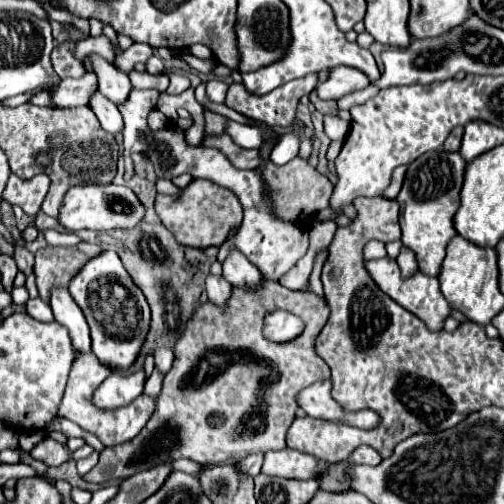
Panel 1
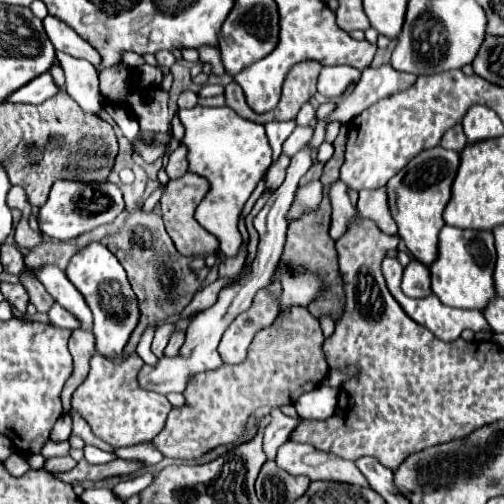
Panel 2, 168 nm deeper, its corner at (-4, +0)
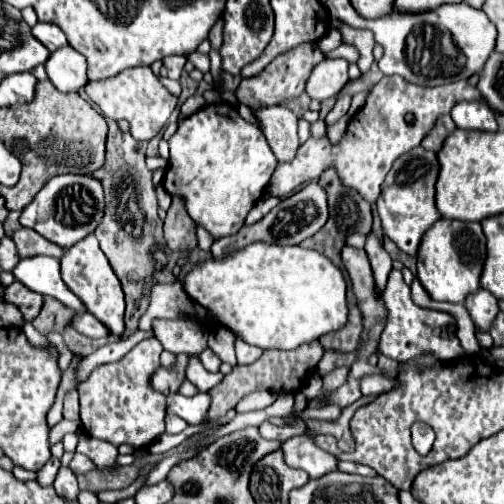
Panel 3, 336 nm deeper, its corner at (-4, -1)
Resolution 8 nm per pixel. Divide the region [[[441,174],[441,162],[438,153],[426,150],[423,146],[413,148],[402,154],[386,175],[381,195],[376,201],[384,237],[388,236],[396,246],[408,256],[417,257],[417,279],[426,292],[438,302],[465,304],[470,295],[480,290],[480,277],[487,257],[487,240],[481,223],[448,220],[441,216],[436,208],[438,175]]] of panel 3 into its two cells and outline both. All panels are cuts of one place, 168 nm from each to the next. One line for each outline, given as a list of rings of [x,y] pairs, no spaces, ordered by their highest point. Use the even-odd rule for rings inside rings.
[[[420,145],[402,154],[394,162],[382,184],[376,206],[384,237],[388,236],[408,256],[417,257],[422,237],[443,218],[436,208],[437,181],[440,174],[441,162],[438,161],[438,153],[426,150]]]
[[[443,217],[426,231],[418,250],[416,277],[433,300],[450,302],[450,304],[465,304],[470,295],[480,290],[480,277],[482,277],[482,270],[487,257],[486,242],[482,225],[478,222],[461,222]]]

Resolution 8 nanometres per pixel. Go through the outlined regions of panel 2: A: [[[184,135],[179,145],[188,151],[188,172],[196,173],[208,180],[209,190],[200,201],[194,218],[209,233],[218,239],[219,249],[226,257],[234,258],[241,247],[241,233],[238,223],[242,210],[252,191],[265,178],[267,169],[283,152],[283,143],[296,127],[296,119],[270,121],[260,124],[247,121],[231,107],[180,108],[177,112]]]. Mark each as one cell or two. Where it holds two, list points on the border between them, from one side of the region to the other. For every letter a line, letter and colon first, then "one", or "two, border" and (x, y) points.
A: two, border (264, 124), (263, 128), (272, 151), (273, 160)

